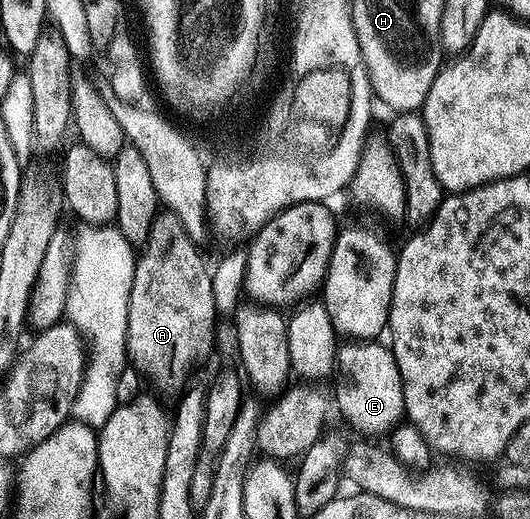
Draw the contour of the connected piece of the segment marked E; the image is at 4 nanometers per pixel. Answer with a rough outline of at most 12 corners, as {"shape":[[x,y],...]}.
{"shape":[[389,345],[337,349],[343,418],[376,438],[405,417],[405,392]]}

